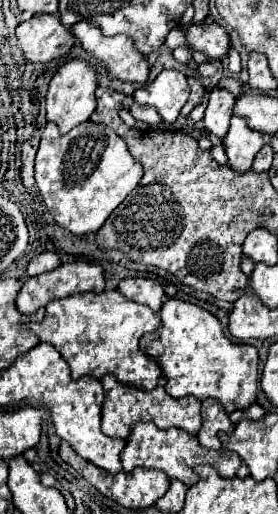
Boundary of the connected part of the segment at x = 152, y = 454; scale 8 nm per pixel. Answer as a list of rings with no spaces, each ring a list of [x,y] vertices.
[[[137,423],[131,431],[131,435],[127,437],[127,445],[121,453],[121,463],[123,463],[123,471],[131,473],[137,467],[143,469],[161,469],[167,473],[169,479],[179,479],[185,485],[195,485],[197,483],[197,473],[195,467],[205,463],[211,465],[219,471],[221,477],[231,479],[237,475],[237,469],[241,465],[241,459],[237,453],[221,449],[221,451],[213,451],[213,449],[205,449],[199,445],[199,441],[193,435],[187,435],[183,429],[169,429],[169,431],[161,431],[157,429],[157,425],[153,423]]]

